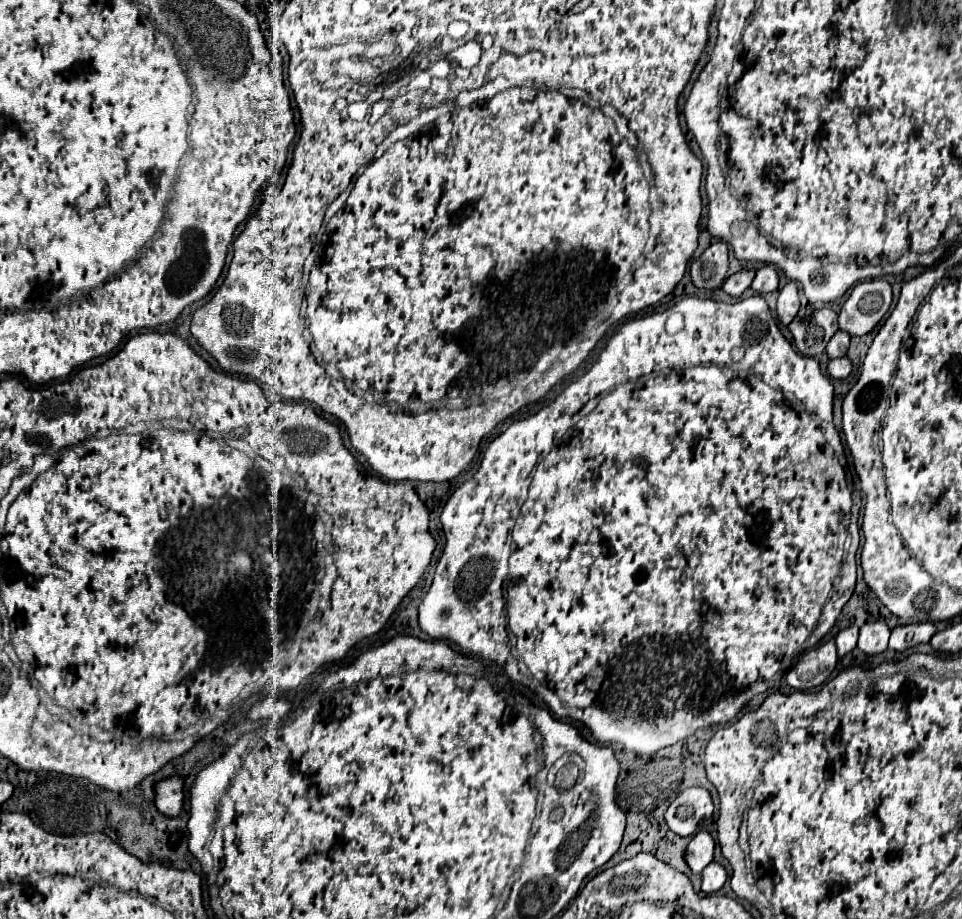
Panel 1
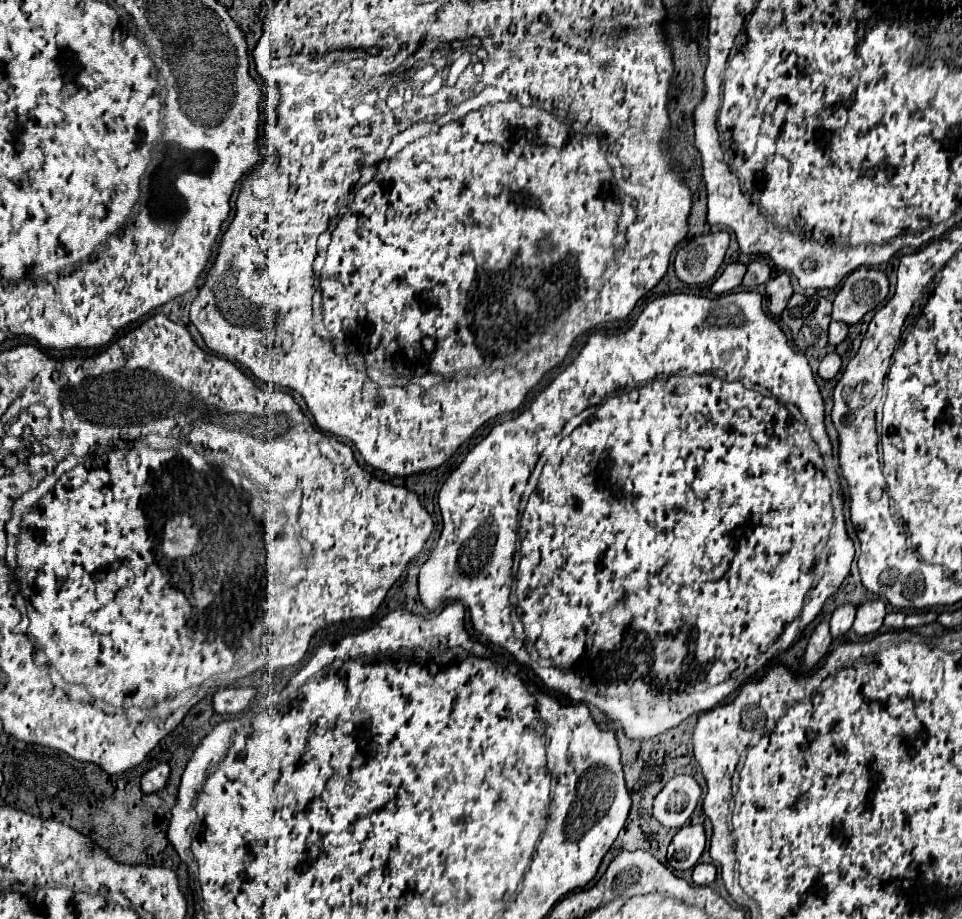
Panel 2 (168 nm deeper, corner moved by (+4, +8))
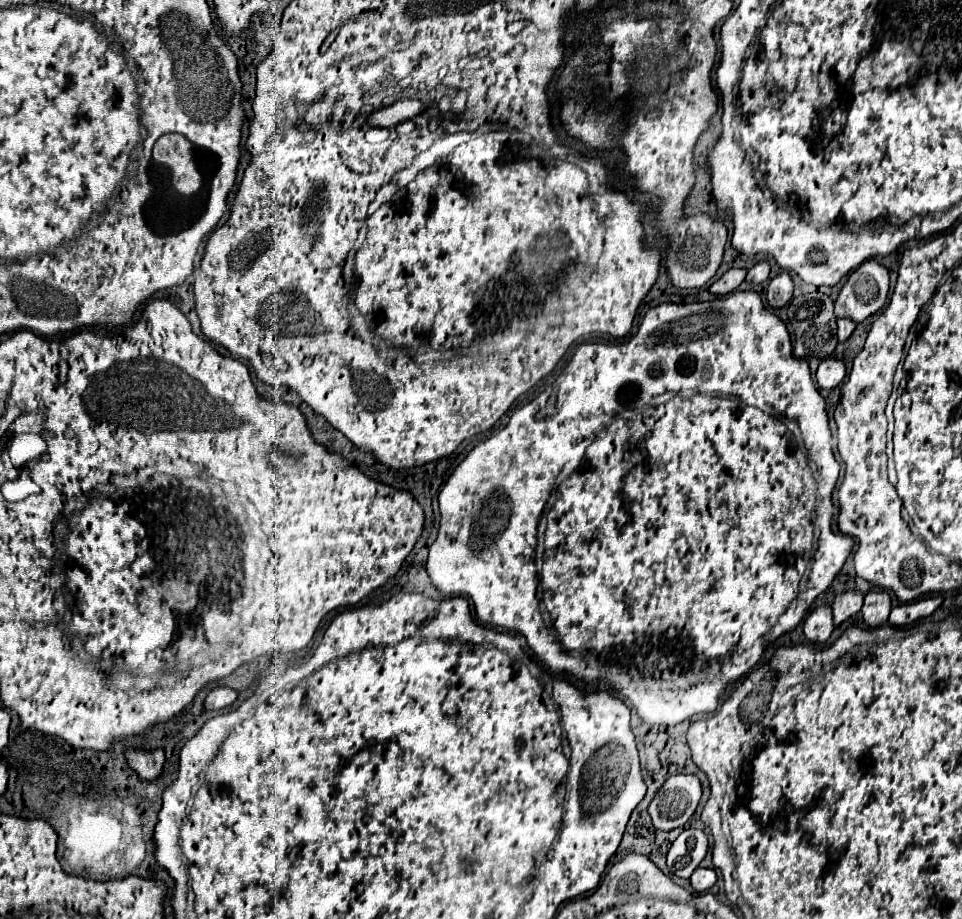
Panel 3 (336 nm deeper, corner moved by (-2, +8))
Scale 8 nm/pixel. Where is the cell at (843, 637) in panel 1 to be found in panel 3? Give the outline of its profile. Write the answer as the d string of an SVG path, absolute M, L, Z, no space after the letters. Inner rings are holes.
M843 592L837 594L833 600L833 620L835 624L843 624L847 618L857 614L863 606L863 594L861 592Z

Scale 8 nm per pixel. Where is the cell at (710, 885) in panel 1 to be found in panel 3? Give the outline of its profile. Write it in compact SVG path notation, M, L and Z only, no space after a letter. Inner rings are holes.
M697 868L691 878L689 878L691 886L695 892L707 892L715 882L717 882L717 876L713 870L707 870L707 868Z

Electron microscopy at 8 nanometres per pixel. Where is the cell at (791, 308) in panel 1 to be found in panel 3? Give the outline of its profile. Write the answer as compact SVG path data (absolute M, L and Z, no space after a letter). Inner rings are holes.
M789 272L777 274L767 288L767 302L771 308L783 308L793 296L793 280Z

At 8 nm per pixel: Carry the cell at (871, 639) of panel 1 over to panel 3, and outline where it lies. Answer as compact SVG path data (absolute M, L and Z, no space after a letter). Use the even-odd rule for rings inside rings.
M877 590L867 592L861 612L863 612L865 624L871 626L871 628L887 624L887 618L889 618L889 612L891 612L889 592L877 592Z

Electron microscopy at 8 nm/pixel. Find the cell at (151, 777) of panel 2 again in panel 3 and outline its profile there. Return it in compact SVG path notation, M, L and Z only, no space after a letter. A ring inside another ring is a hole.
M129 748L129 750L125 750L125 760L139 774L141 780L153 780L161 774L165 754L163 754L163 750L145 752L145 750Z

